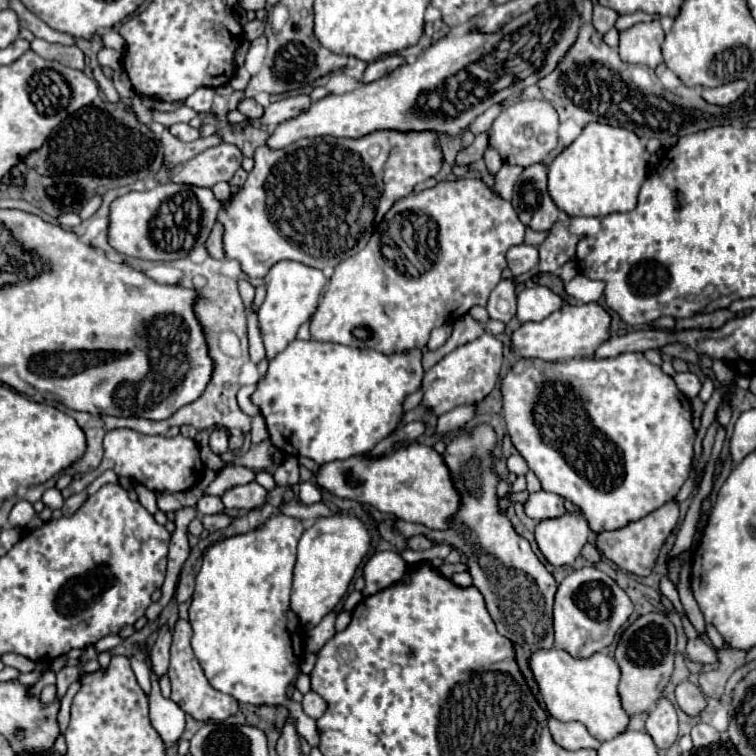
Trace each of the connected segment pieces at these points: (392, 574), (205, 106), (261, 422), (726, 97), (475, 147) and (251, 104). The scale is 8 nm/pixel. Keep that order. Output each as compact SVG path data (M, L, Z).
M379 551L365 565L365 589L363 597L369 597L381 589L387 589L401 581L407 573L407 561L397 551Z
M201 87L201 89L197 89L197 91L185 101L185 105L189 105L189 107L191 107L193 111L197 111L199 115L201 115L201 113L209 113L209 111L211 111L211 105L213 105L213 95L215 95L213 89Z
M261 415L253 417L251 421L251 437L253 437L253 445L269 439L269 433L267 433L267 425L265 425L265 419Z
M741 79L741 81L733 81L715 89L703 89L701 97L713 105L729 105L737 101L745 93L745 89L747 89L747 81Z
M481 135L475 137L473 145L469 145L469 147L463 149L463 151L459 151L459 155L457 155L457 165L473 165L473 163L477 163L479 159L483 159L485 147L487 147L485 137L481 137Z
M243 99L243 101L239 103L239 111L245 113L247 117L251 117L251 119L259 119L261 113L263 113L263 107L257 105L253 99Z

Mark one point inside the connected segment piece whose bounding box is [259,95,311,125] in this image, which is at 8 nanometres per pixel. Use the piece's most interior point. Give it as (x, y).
(276, 113)

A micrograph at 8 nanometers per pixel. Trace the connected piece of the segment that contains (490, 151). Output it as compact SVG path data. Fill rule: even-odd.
M491 145L487 147L487 153L485 153L485 165L487 165L487 171L489 171L491 175L497 175L497 171L499 171L501 165L503 165L499 153L497 153Z

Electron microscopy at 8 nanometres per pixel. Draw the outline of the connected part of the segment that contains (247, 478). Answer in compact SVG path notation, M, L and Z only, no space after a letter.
M225 465L215 481L205 489L205 495L219 495L223 491L227 491L229 487L235 487L235 485L245 485L245 483L251 483L255 479L255 473L247 467L233 467L233 465Z

